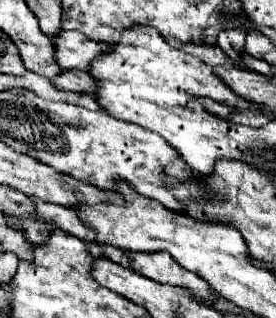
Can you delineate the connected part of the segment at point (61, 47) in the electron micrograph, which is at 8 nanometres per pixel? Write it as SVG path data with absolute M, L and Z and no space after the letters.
M63 30L53 40L55 40L55 60L65 70L73 70L73 68L89 70L89 62L95 56L109 50L109 44L93 42L75 30L69 32Z

